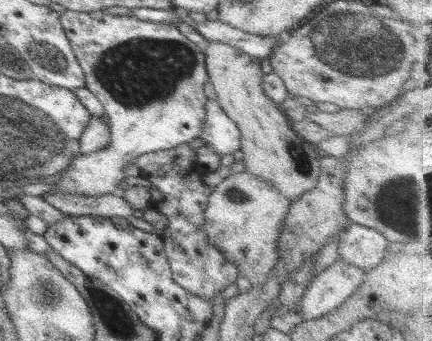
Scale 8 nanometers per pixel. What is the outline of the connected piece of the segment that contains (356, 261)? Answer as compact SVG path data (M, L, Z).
M348 223L338 236L338 259L363 272L377 266L384 259L387 239L372 228Z

